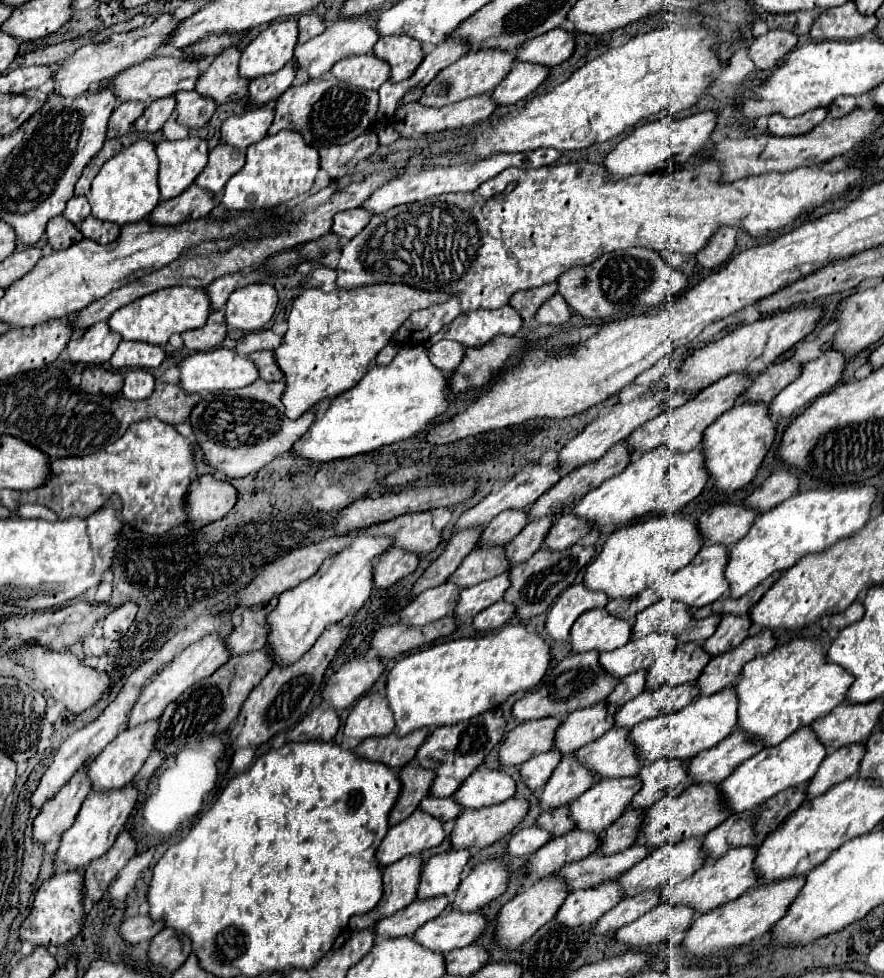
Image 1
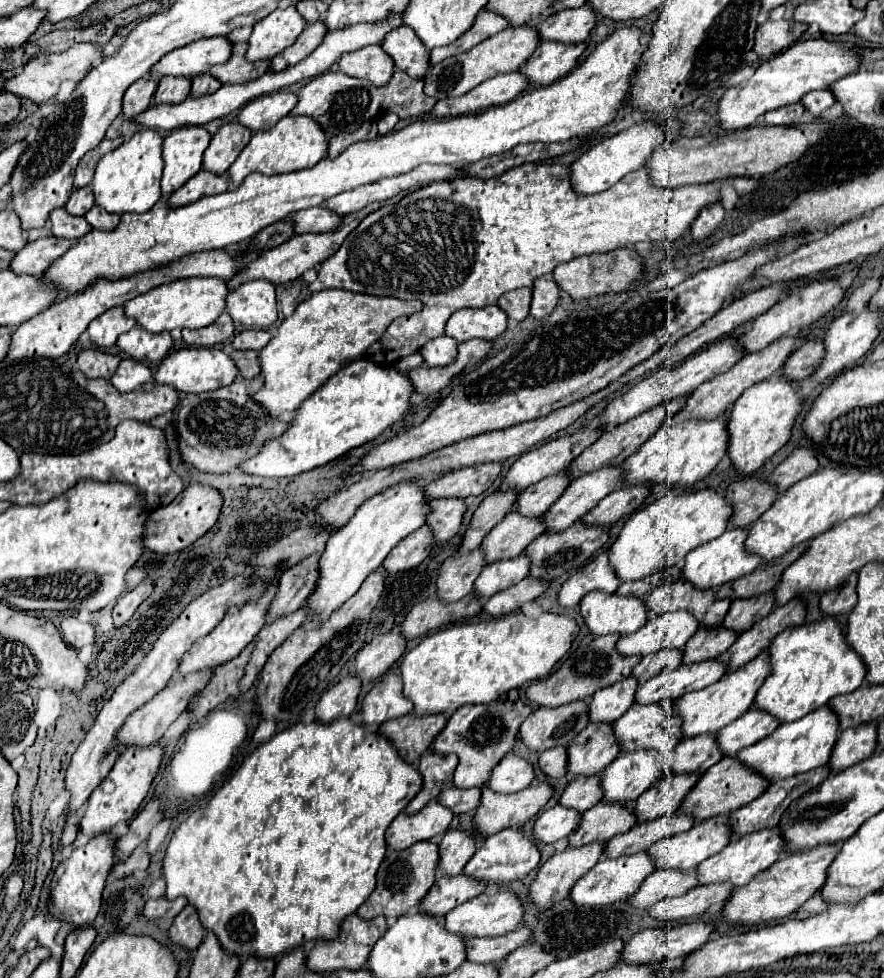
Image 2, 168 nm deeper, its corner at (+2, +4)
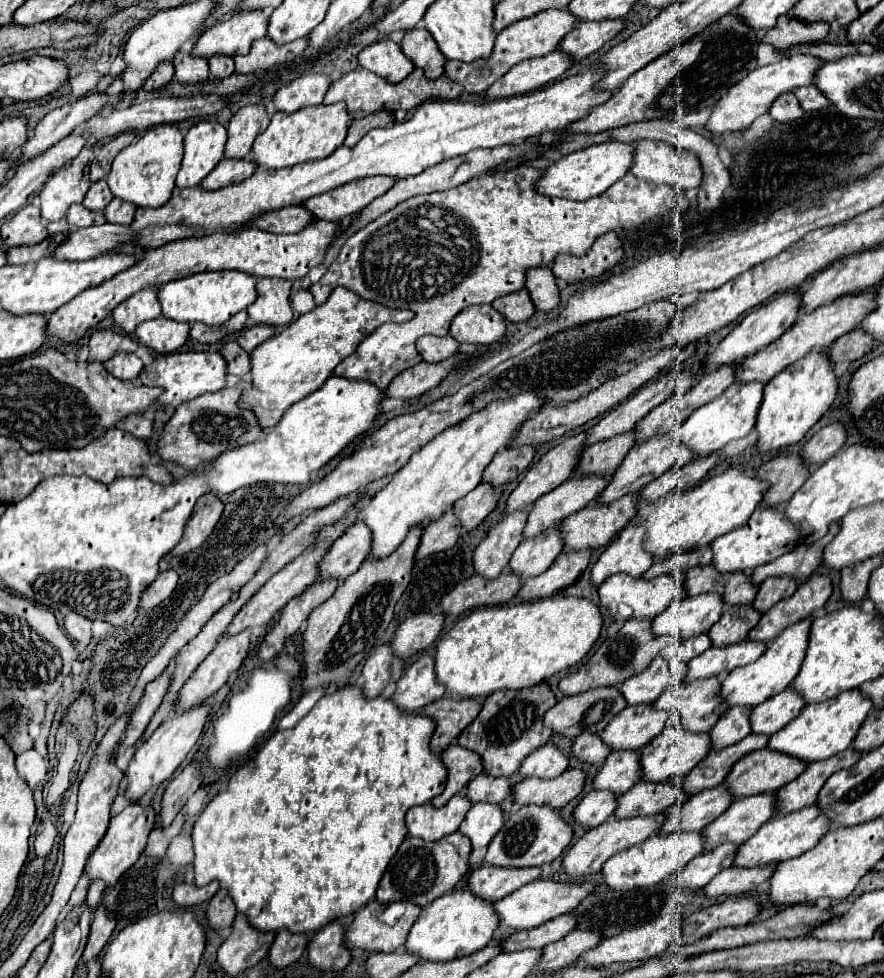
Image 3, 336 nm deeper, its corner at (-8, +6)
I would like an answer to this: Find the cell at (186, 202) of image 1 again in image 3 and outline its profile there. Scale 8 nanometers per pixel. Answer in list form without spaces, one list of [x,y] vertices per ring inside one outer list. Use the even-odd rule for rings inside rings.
[[[224,158],[214,170],[212,174],[208,174],[208,178],[204,178],[204,184],[200,184],[202,188],[210,188],[210,190],[216,190],[216,188],[222,188],[222,186],[228,186],[228,184],[236,184],[236,182],[242,182],[244,178],[248,178],[250,174],[254,174],[258,168],[256,168],[256,162],[248,162],[248,160],[228,160]]]

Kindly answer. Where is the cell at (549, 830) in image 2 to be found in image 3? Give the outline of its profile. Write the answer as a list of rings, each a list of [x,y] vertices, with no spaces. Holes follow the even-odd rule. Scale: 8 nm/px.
[[[594,790],[582,798],[578,808],[574,810],[574,822],[586,826],[586,828],[596,828],[602,822],[606,822],[614,810],[616,810],[616,800],[618,794],[610,790]]]

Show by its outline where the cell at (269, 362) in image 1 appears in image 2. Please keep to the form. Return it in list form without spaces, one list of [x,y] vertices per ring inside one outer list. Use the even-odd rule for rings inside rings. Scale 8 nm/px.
[[[234,350],[230,356],[236,362],[236,366],[238,366],[238,370],[244,378],[262,376],[262,368],[258,364],[258,352],[254,352],[254,350]]]

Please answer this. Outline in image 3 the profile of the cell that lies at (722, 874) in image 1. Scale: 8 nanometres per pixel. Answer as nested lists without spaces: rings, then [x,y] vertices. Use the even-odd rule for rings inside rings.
[[[812,804],[808,808],[790,812],[790,814],[774,816],[748,842],[744,842],[740,846],[740,852],[736,854],[734,866],[752,868],[752,866],[764,866],[764,864],[772,864],[772,862],[782,862],[782,860],[788,860],[788,858],[796,858],[796,856],[804,854],[806,850],[812,850],[820,842],[820,838],[830,830],[830,826],[832,826],[830,820],[822,814],[818,804]]]

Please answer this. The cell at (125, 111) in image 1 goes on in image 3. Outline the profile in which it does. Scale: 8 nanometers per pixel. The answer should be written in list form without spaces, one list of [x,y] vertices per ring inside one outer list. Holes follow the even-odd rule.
[[[172,60],[160,62],[160,66],[156,66],[154,74],[144,82],[144,90],[146,92],[156,92],[158,88],[164,88],[172,78],[174,78],[174,64],[172,64]]]

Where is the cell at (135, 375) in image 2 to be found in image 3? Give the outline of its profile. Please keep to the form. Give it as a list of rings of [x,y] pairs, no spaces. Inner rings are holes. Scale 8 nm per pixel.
[[[120,352],[120,354],[114,354],[112,358],[108,358],[104,362],[104,368],[112,376],[116,376],[118,380],[136,380],[136,374],[140,374],[144,364],[142,364],[142,360],[136,354]]]

